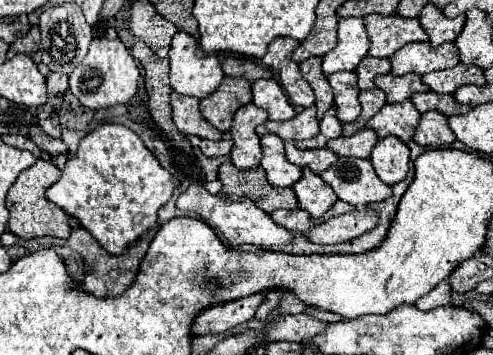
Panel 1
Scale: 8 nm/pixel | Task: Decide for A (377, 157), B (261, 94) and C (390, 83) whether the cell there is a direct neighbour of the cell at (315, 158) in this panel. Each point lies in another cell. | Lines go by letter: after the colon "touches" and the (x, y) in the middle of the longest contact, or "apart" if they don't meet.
A: apart
B: apart
C: apart

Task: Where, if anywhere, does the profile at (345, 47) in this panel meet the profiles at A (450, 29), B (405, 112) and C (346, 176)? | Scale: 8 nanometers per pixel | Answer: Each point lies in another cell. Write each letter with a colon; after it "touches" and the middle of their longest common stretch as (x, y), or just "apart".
A: apart
B: apart
C: apart

